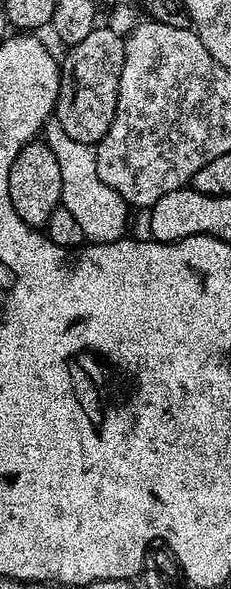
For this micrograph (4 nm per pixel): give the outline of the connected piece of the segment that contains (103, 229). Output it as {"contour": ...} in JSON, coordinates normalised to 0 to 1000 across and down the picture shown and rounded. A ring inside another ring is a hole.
{"contour":[[[238,209],[186,221],[182,233],[251,270],[251,292],[268,295],[260,346],[355,384],[368,411],[420,416],[541,407],[563,350],[528,338],[528,331],[511,331],[511,324],[494,324],[494,317],[459,317],[459,311],[424,304],[411,251],[338,243],[338,236],[303,236],[303,229],[286,229],[286,222],[268,222],[268,216]]]}

